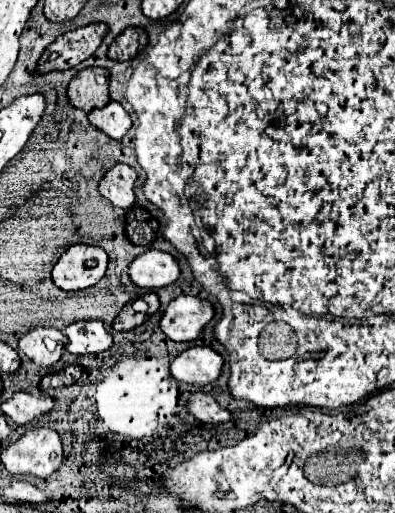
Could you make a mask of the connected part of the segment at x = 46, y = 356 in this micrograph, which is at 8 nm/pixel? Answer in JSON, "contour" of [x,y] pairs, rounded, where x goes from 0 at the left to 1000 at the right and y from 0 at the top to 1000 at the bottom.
{"contour":[[[104,637],[73,645],[68,653],[58,653],[48,661],[48,680],[84,704],[94,708],[99,715],[129,715],[139,712],[149,700],[154,700],[154,680],[144,684],[124,684],[104,661]]]}

